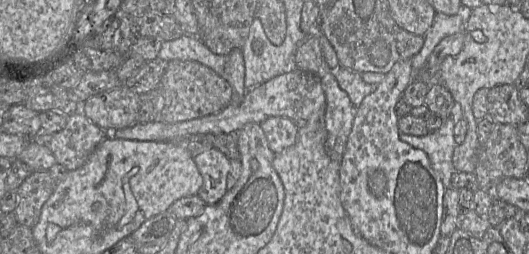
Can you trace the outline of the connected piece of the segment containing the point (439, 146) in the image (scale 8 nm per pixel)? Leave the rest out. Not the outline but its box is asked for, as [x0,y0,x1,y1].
[399,103,457,190]

